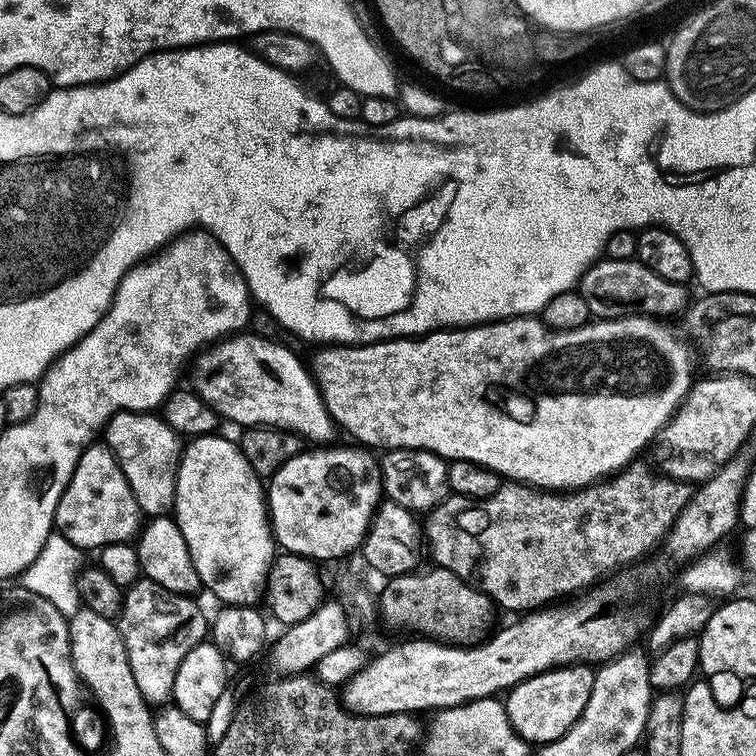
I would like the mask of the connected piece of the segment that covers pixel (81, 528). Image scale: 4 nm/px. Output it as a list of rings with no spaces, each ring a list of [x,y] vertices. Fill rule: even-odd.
[[[93,442],[84,449],[78,458],[78,466],[74,466],[74,474],[58,502],[55,531],[64,536],[81,550],[99,550],[108,544],[122,544],[131,541],[142,527],[142,513],[134,498],[134,490],[130,490],[130,482],[126,482],[126,474],[122,474],[116,455],[109,450],[107,443]]]

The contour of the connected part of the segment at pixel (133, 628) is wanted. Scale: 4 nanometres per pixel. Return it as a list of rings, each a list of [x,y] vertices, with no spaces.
[[[141,578],[124,592],[124,601],[120,607],[118,627],[122,634],[122,642],[126,646],[126,654],[130,662],[130,670],[134,670],[134,682],[138,682],[138,690],[142,690],[142,698],[149,705],[163,706],[172,700],[174,678],[178,678],[178,666],[182,666],[182,658],[194,650],[194,646],[205,643],[210,632],[210,620],[195,604],[192,596],[174,594],[153,580]]]

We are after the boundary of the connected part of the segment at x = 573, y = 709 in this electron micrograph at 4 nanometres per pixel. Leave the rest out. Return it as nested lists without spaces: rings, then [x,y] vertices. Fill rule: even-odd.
[[[581,662],[554,668],[550,672],[538,672],[517,684],[506,696],[508,717],[514,730],[518,730],[529,745],[553,744],[568,733],[582,710],[586,710],[586,702],[590,702],[590,690],[594,690],[595,681],[595,671],[587,663]]]

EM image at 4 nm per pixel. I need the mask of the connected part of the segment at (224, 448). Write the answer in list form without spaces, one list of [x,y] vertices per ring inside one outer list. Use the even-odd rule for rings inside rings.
[[[220,435],[193,436],[183,445],[176,479],[174,519],[178,530],[182,530],[182,538],[186,538],[186,546],[190,546],[190,558],[194,558],[194,570],[198,570],[201,585],[209,588],[221,600],[221,605],[252,606],[259,596],[261,599],[265,595],[268,571],[278,555],[278,545],[272,535],[262,477],[246,462],[239,443]]]

